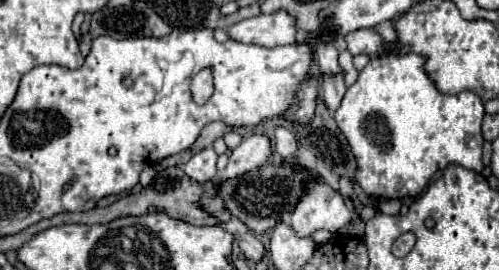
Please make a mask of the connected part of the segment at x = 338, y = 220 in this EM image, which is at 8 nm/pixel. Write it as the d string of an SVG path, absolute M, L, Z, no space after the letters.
M313 181L307 185L305 197L297 203L289 225L297 237L311 237L319 229L341 229L357 219L367 221L377 213L379 209L371 205L365 205L359 213L349 211L343 197L325 181Z

